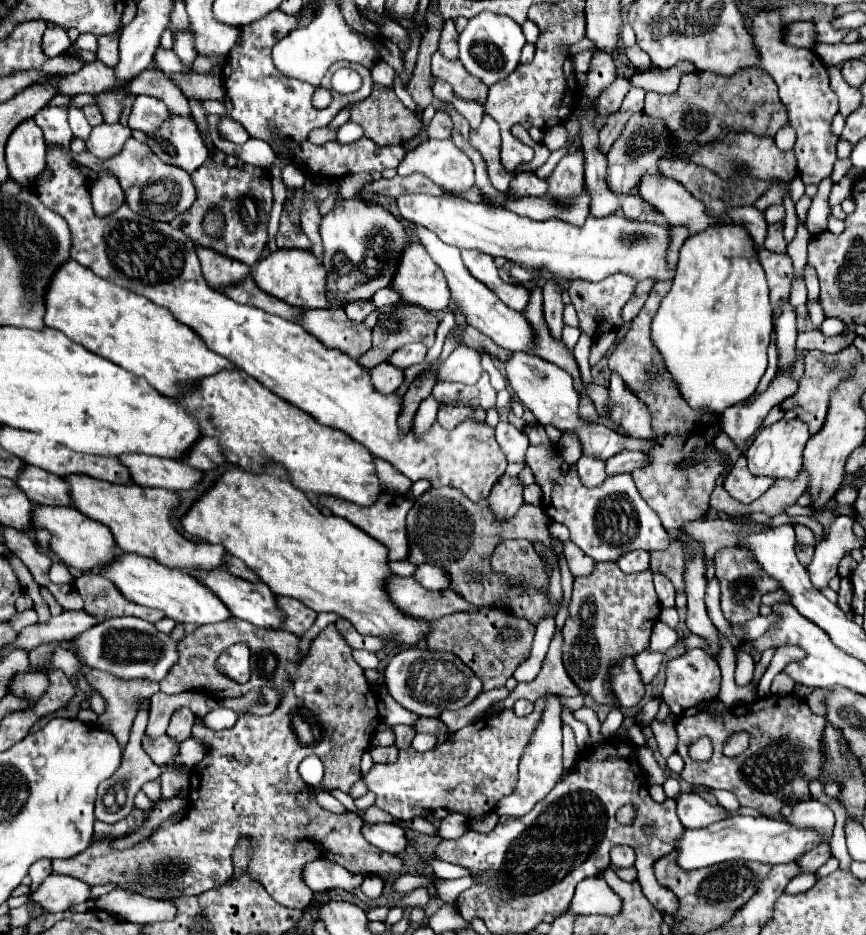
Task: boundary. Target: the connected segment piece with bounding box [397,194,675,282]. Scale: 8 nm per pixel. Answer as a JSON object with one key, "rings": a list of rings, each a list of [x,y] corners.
{"rings":[[[405,194],[397,198],[397,206],[405,220],[429,228],[445,244],[457,248],[475,248],[493,258],[505,258],[519,266],[533,270],[547,270],[557,278],[599,282],[617,272],[635,278],[637,282],[651,278],[671,280],[675,268],[667,266],[667,248],[671,242],[671,228],[641,220],[629,220],[625,216],[587,216],[583,226],[565,224],[563,220],[533,222],[517,216],[505,208],[493,208],[489,204],[473,204],[455,196],[429,196],[429,194]]]}

